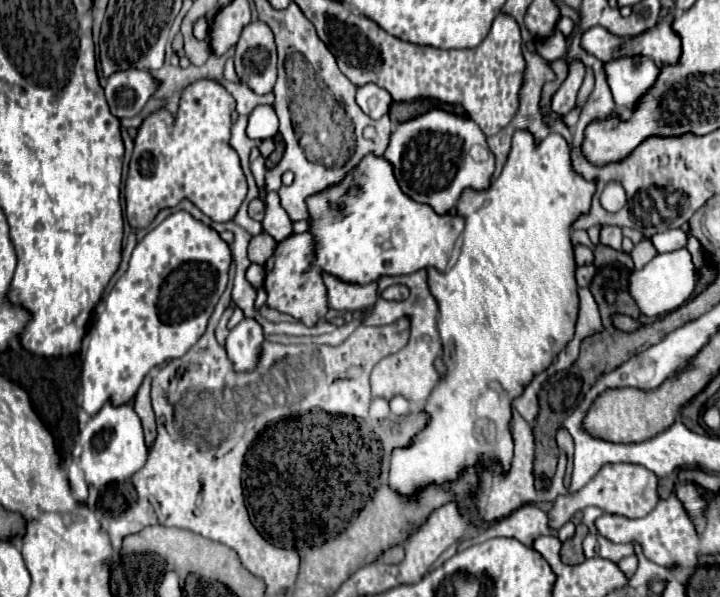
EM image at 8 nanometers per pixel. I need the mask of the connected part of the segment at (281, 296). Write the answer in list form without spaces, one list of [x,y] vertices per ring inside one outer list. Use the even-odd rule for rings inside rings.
[[[310,232],[290,234],[282,242],[278,242],[272,254],[272,268],[266,268],[264,290],[268,294],[268,306],[278,312],[290,314],[306,326],[314,326],[328,312],[328,296],[326,286],[322,282],[320,272],[312,264],[314,260],[314,240]]]

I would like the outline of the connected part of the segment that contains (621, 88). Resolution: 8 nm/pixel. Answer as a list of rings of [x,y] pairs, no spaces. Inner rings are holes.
[[[622,56],[604,64],[606,82],[618,110],[632,110],[638,98],[654,84],[658,66],[644,56]]]

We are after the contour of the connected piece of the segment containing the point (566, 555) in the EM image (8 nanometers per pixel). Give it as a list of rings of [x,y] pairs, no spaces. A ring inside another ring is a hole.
[[[578,524],[576,526],[576,534],[562,544],[560,556],[562,556],[564,564],[580,564],[580,562],[586,560],[584,558],[584,550],[582,550],[582,540],[584,540],[586,534],[588,534],[588,526]]]

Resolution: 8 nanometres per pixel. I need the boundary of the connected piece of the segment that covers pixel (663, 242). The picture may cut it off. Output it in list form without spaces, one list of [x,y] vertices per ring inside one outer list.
[[[674,228],[674,230],[666,230],[666,232],[660,232],[660,234],[654,234],[652,236],[652,244],[660,254],[680,250],[680,248],[686,246],[686,232]]]

